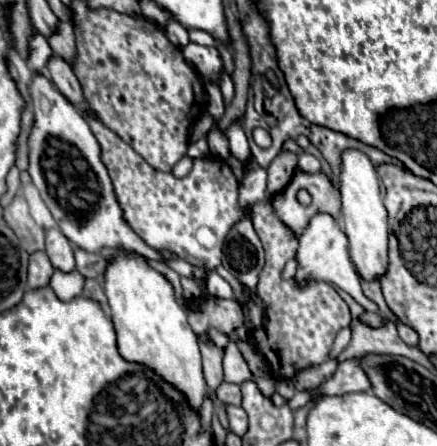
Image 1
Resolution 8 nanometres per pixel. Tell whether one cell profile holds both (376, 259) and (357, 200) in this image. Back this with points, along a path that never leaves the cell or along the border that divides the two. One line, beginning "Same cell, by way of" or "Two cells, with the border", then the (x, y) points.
Same cell, by way of (362, 231)

